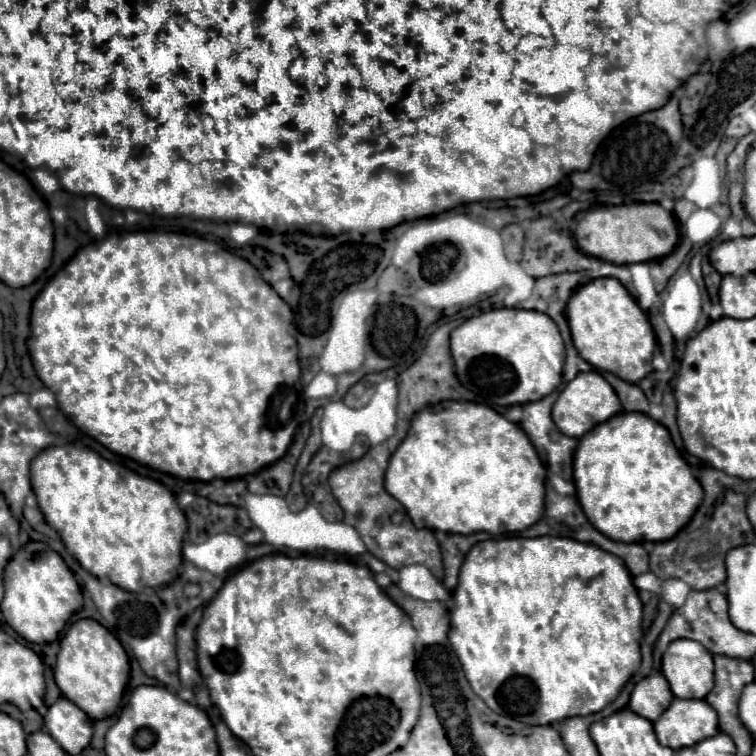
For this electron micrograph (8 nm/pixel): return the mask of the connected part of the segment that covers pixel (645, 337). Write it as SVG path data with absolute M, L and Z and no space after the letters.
M599 277L579 287L567 305L567 321L573 345L579 355L599 371L609 371L629 383L639 383L653 371L651 355L655 349L655 333L647 315L639 309L629 291L613 277Z

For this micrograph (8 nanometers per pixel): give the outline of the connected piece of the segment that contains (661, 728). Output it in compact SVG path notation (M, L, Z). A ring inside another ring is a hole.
M675 699L653 725L659 743L671 749L691 747L719 733L717 713L703 699Z

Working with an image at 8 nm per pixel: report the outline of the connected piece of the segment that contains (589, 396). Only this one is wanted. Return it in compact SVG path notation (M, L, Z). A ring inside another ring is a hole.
M589 371L589 373L579 373L559 393L559 397L553 405L553 421L561 433L565 433L567 437L579 439L589 429L593 429L597 423L603 423L605 419L613 417L619 411L621 411L621 403L617 399L617 393L613 391L613 387L609 387L609 383L597 371Z

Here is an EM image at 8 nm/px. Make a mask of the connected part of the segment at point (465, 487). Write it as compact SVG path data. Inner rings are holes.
M441 401L413 415L411 429L389 459L385 471L385 489L407 509L415 527L433 531L469 535L487 531L503 535L523 531L543 517L545 509L545 469L525 435L525 431L507 421L487 405L473 401Z

